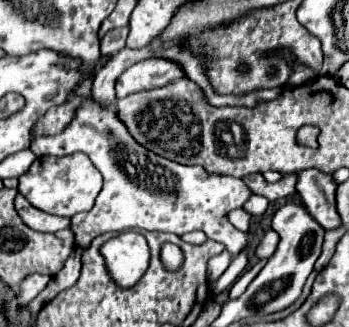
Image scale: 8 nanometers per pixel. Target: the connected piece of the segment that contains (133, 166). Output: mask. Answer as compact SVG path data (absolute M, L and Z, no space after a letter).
M81 84L75 94L85 96L85 102L77 110L73 122L59 136L33 140L31 150L37 156L67 156L73 152L85 152L89 160L93 162L93 166L103 174L103 190L99 192L95 206L89 212L83 212L71 218L71 230L75 232L77 246L87 248L95 236L105 234L105 232L123 232L123 230L137 230L137 228L149 230L149 232L173 232L177 236L181 236L183 232L191 232L191 230L203 230L207 238L225 244L231 256L237 256L249 244L249 234L237 230L225 218L229 210L235 208L237 204L238 208L242 207L251 196L251 190L245 186L243 180L237 180L233 176L223 176L223 174L209 174L201 166L183 166L183 164L151 154L129 136L127 128L117 120L113 108L101 110L91 100L91 84Z

